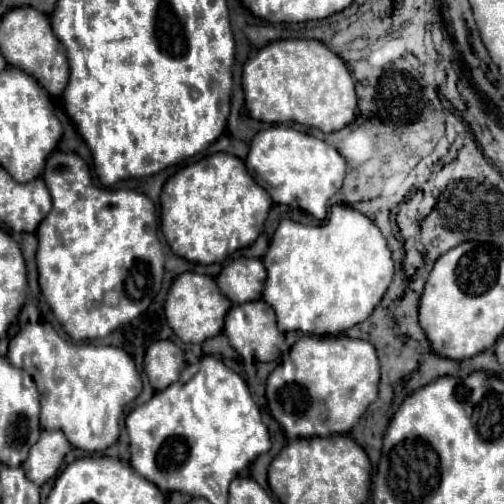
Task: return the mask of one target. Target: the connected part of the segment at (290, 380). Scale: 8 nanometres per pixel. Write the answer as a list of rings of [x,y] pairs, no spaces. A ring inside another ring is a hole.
[[[347,335],[301,337],[267,377],[267,405],[289,439],[349,433],[377,399],[379,359],[375,347]]]

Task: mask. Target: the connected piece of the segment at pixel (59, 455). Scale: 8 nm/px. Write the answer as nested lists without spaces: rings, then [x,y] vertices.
[[[41,431],[39,441],[31,447],[27,461],[23,463],[27,477],[35,485],[41,487],[59,473],[63,457],[67,455],[67,451],[71,451],[71,445],[67,449],[67,443],[69,441],[61,431]]]

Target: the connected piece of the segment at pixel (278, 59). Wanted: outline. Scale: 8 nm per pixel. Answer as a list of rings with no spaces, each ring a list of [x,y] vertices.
[[[283,39],[259,49],[243,67],[245,105],[253,119],[265,123],[301,123],[333,133],[355,117],[357,95],[349,69],[317,39]]]

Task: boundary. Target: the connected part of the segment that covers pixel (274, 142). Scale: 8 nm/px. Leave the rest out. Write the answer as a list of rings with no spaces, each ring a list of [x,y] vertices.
[[[285,125],[261,129],[251,143],[245,163],[251,177],[267,189],[275,203],[299,207],[319,221],[325,219],[327,201],[341,189],[345,179],[345,159],[335,147]]]

